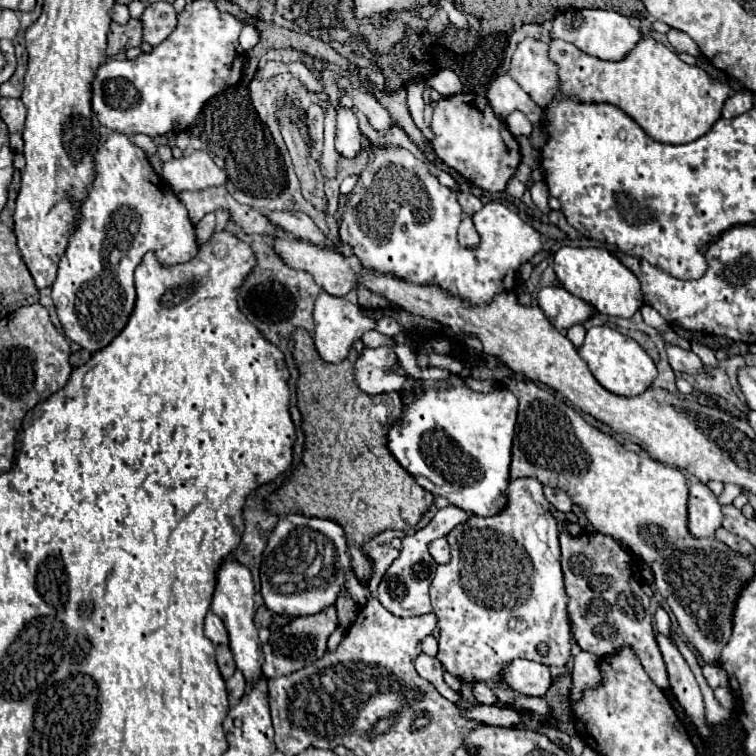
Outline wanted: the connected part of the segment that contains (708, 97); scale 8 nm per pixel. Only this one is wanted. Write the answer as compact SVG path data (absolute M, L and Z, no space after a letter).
M643 37L621 61L591 57L567 41L551 41L549 55L559 65L559 91L583 103L611 103L619 107L659 143L679 145L699 139L721 117L725 99L735 93L727 83L711 79L699 67L687 65L675 51L651 37Z

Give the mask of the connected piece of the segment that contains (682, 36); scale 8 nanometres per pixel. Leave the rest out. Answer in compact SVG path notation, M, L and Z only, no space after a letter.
M671 29L671 31L667 33L667 37L669 37L669 43L675 47L675 51L689 53L689 55L695 55L695 57L699 57L699 55L701 55L701 51L699 51L697 43L695 43L687 33L677 31L677 29Z

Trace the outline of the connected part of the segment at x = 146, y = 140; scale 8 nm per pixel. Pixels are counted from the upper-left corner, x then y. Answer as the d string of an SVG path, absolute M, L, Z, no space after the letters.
M137 133L137 135L133 135L131 139L133 139L133 143L135 143L137 147L141 147L141 149L147 153L147 157L153 157L153 155L157 153L157 147L155 147L155 143L151 141L151 137L147 137L147 135L143 135L143 133Z

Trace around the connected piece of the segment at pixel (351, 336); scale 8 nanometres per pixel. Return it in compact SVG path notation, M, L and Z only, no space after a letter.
M325 291L315 301L313 319L315 319L315 333L313 333L315 347L327 363L341 363L349 355L351 345L357 339L361 339L365 331L371 329L371 317L367 317L359 305L353 305L345 297L335 297Z

